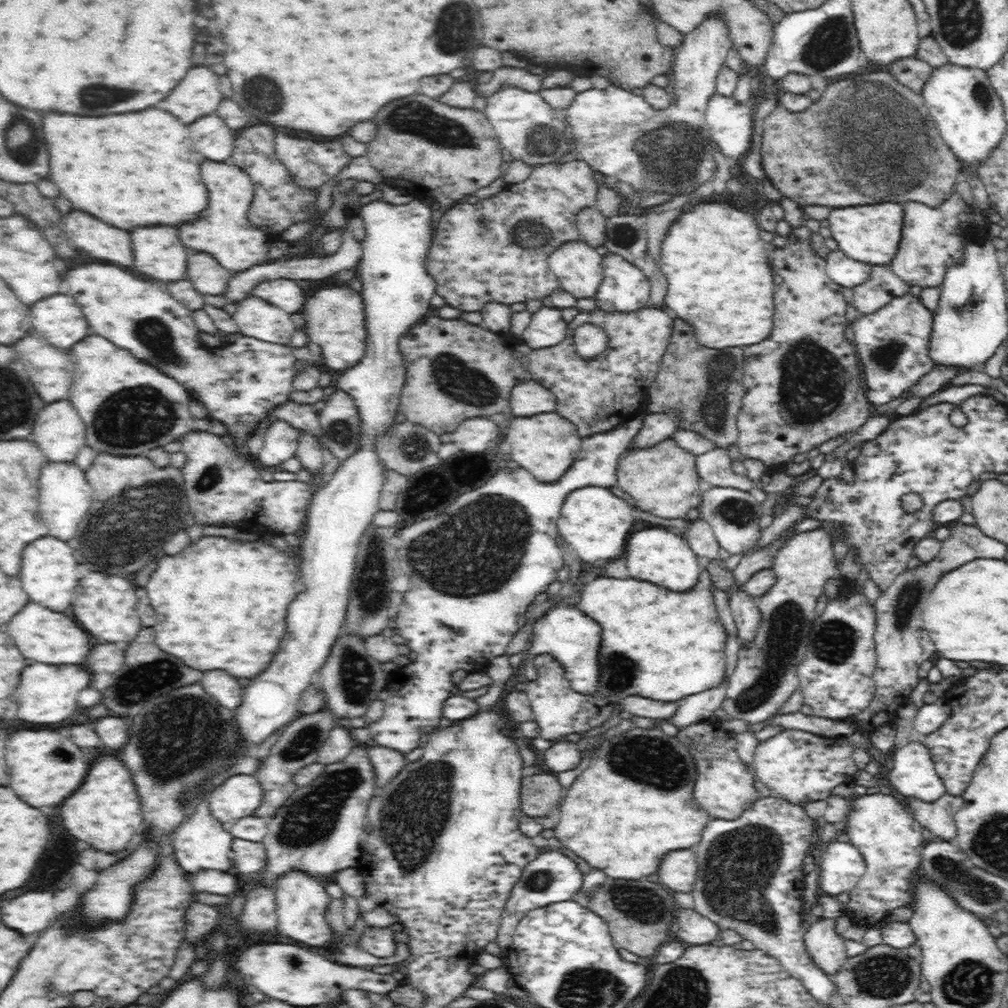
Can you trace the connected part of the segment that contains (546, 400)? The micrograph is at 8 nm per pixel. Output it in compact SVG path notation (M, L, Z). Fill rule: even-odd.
M530 380L511 388L509 406L514 416L529 417L556 411L556 397L550 389Z

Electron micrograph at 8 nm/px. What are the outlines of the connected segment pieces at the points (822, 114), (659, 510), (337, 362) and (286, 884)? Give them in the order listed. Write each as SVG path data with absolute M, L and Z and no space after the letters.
M863 69L857 74L830 80L821 98L810 108L790 112L780 103L758 124L762 127L760 156L765 176L784 197L790 197L800 206L821 204L840 208L885 203L882 200L900 200L900 204L914 200L938 206L954 191L960 172L960 163L928 115L923 96L908 90L884 69Z
M674 437L661 440L652 448L630 448L617 465L617 486L629 500L636 500L640 510L668 519L683 519L689 508L701 503L704 485L696 467L697 457L676 442Z
M348 285L322 286L310 298L306 298L300 311L306 320L304 330L310 342L320 348L320 354L324 357L323 362L328 368L346 370L362 360L366 352L367 328L360 292Z
M286 871L281 879L277 880L275 893L277 930L280 930L284 936L313 947L324 948L336 940L335 932L324 919L324 912L331 898L322 880L314 878L314 875L306 874L306 871Z

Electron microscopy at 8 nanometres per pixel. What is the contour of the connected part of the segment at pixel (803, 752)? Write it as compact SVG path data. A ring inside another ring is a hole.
M784 729L776 736L770 736L759 742L755 748L752 766L755 774L758 774L758 778L778 792L778 798L788 798L786 802L798 803L798 806L801 806L804 801L825 800L838 784L854 783L854 774L856 774L858 766L852 757L852 750L852 743L845 740L843 736L824 737L802 730Z

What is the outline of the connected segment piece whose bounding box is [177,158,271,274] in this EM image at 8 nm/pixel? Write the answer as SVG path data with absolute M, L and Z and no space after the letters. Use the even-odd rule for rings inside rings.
M205 158L201 166L201 177L209 192L209 203L196 219L190 219L177 227L181 244L190 252L200 251L214 256L232 274L270 262L266 260L270 240L261 229L250 224L248 219L249 206L255 193L250 176L240 167L228 162L216 164Z

